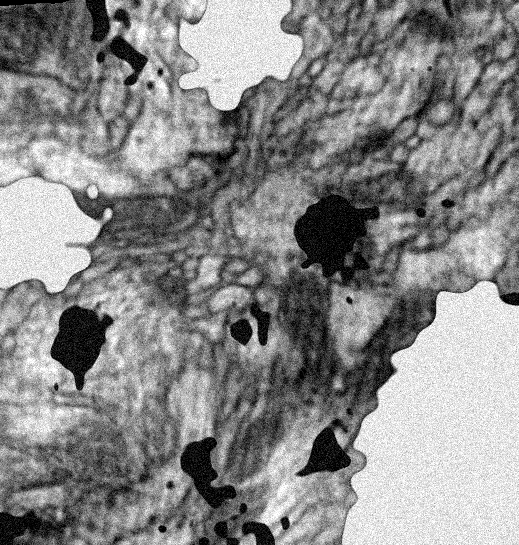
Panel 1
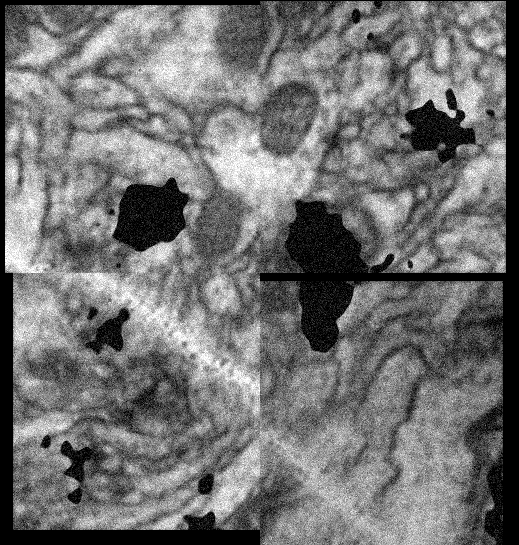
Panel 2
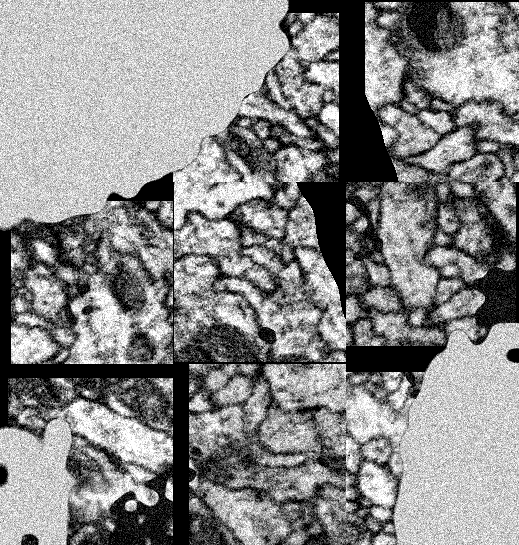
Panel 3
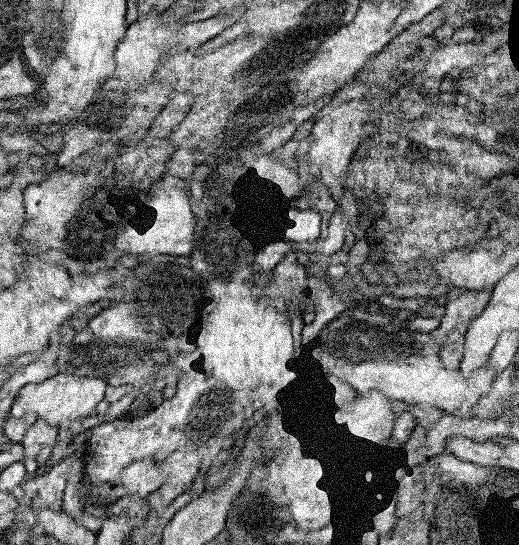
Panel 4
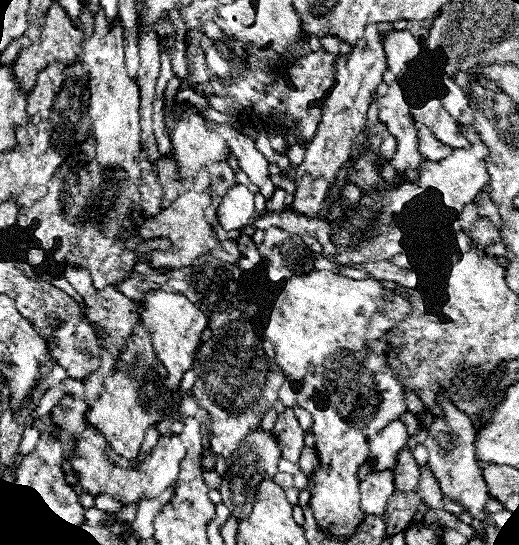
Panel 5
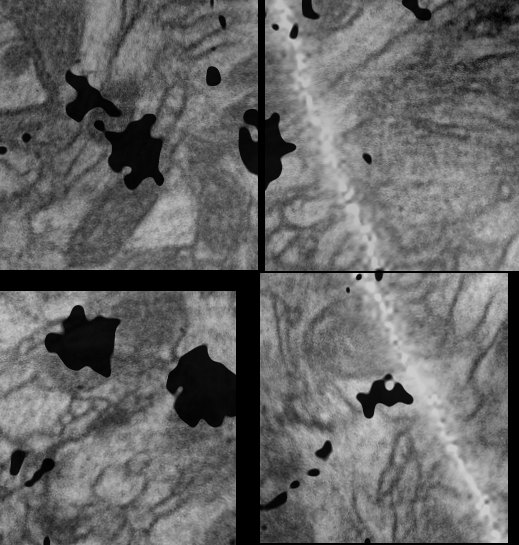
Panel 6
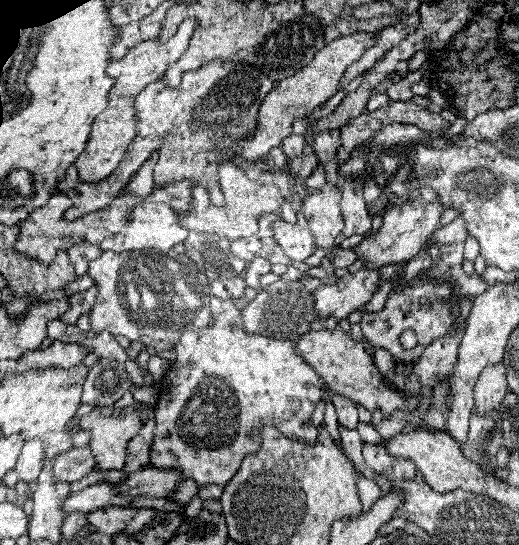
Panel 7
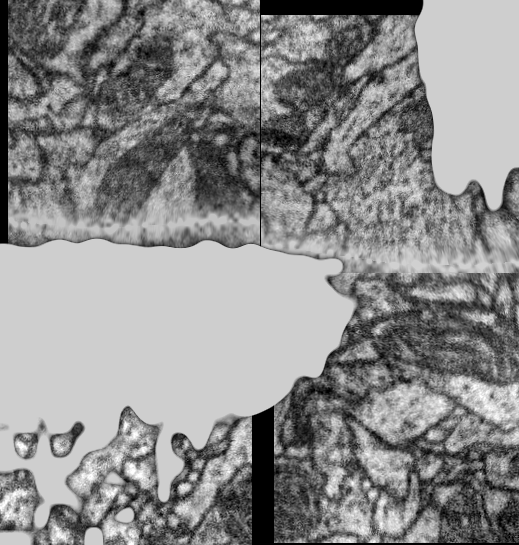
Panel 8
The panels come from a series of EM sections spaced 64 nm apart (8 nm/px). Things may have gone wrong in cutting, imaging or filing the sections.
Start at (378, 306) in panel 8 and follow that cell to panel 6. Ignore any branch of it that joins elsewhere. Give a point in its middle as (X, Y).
(293, 287)

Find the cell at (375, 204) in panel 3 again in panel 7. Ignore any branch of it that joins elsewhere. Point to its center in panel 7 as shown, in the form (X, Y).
(348, 413)

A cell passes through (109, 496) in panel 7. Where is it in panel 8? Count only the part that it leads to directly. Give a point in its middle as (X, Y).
(149, 473)

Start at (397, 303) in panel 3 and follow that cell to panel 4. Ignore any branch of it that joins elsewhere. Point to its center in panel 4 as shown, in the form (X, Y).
(418, 439)

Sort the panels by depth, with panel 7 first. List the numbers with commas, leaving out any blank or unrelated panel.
7, 2, 3, 5, 4, 6, 1, 8

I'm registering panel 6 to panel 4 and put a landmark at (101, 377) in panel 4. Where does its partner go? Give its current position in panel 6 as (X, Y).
(67, 390)

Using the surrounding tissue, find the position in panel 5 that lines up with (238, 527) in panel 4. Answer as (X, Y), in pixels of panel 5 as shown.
(476, 403)

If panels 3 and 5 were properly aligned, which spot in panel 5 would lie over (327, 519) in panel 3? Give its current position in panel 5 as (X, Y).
(131, 275)

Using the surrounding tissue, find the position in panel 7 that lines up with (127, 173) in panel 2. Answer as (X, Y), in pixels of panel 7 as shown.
(381, 365)

